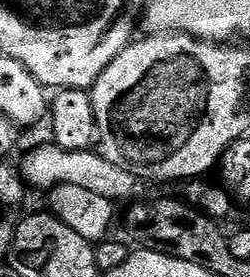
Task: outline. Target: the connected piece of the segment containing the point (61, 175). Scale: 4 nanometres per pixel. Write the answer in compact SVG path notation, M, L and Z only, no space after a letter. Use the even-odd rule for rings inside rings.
M48 143L31 150L19 165L20 172L24 182L28 186L35 186L44 191L50 191L60 184L78 185L81 189L92 190L93 193L99 194L112 201L127 199L126 201L135 201L140 198L139 195L145 187L144 180L138 179L133 173L122 171L113 161L109 161L104 155L100 155L94 150L90 151L73 151L65 150L54 143Z

